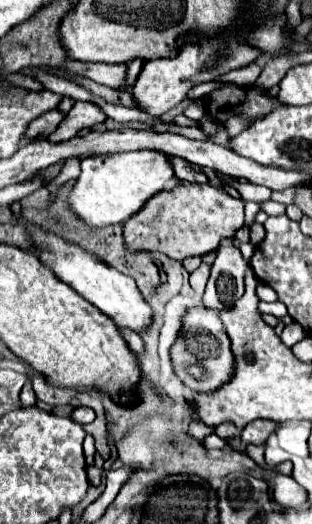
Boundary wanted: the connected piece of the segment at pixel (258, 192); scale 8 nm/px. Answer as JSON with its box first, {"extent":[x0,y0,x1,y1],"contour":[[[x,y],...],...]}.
{"extent":[222,179,270,201],"contour":[[[222,179],[222,183],[228,183],[232,187],[236,187],[242,195],[244,201],[268,201],[270,199],[270,189],[268,187],[260,187],[260,185],[254,185],[254,183],[238,183],[238,181],[232,181],[232,179]]]}

